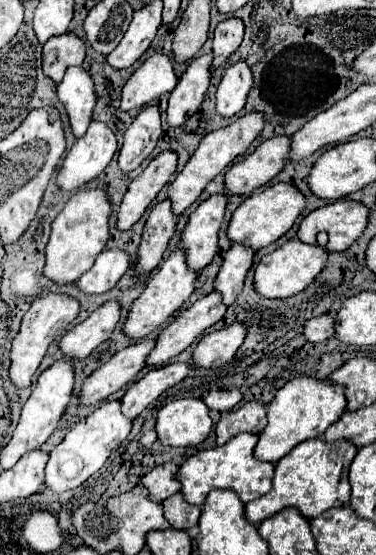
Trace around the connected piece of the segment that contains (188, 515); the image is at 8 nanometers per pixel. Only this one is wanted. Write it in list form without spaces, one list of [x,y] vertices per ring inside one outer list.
[[[177,492],[177,494],[173,494],[171,498],[167,498],[163,502],[163,514],[165,514],[165,520],[169,522],[171,528],[189,530],[189,528],[197,526],[201,510],[197,506],[187,504],[183,500],[183,496]]]

